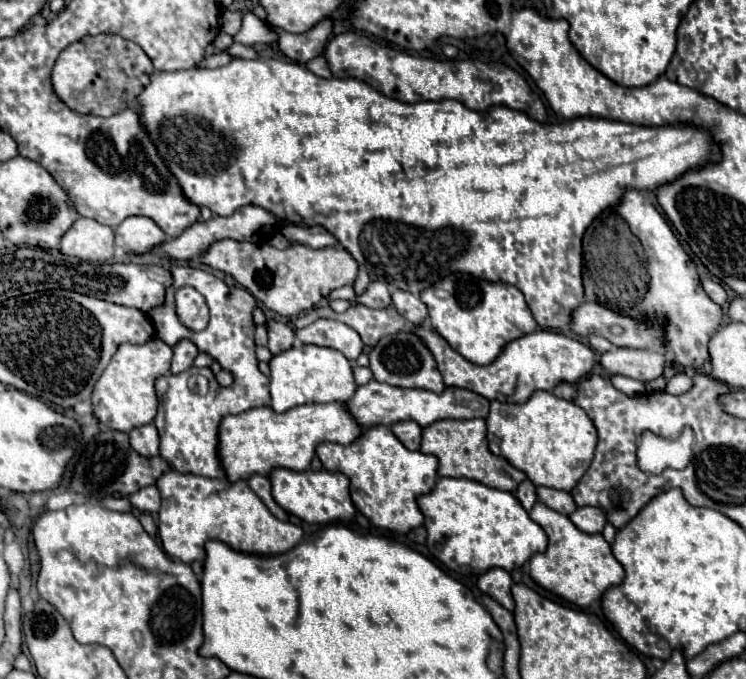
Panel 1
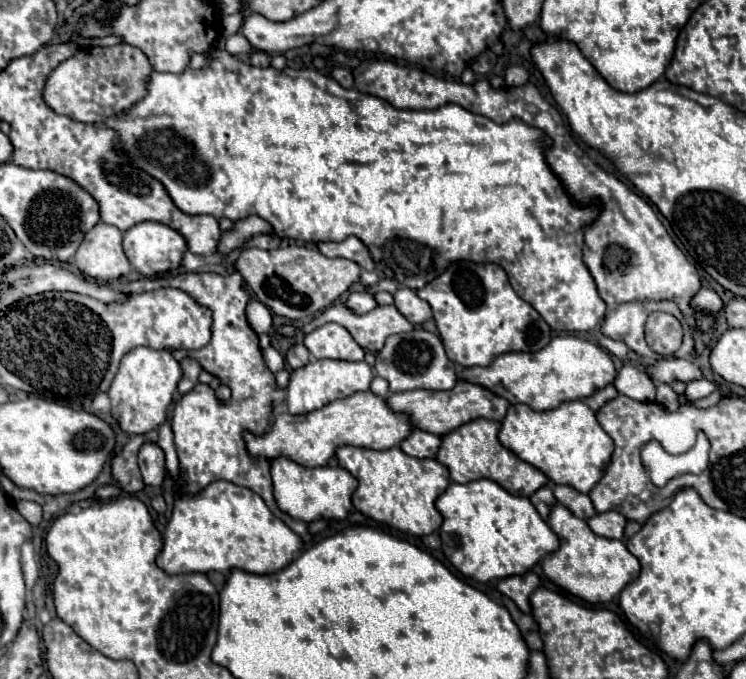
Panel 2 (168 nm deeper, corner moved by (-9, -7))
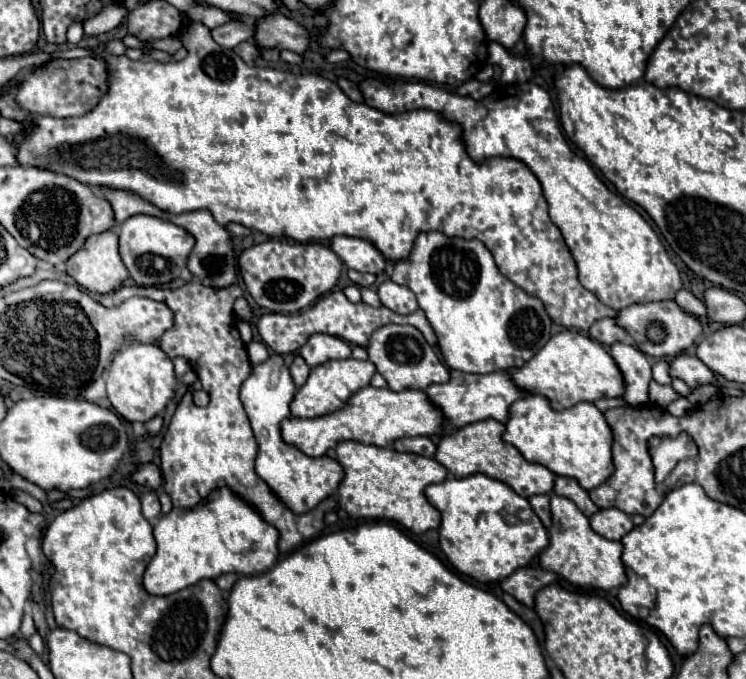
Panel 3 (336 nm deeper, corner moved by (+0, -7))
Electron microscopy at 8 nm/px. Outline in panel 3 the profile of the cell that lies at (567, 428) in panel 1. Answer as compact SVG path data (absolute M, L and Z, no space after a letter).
M533 394L511 406L503 440L513 444L529 462L547 466L557 476L575 478L585 490L597 488L613 474L613 432L603 412L591 402L579 402L565 410L553 410L549 398Z

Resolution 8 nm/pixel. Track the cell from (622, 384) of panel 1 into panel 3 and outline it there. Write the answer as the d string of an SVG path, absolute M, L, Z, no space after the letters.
M611 344L609 354L617 362L619 370L625 378L625 400L631 406L643 406L647 404L647 386L651 382L651 366L647 362L647 356L629 344Z

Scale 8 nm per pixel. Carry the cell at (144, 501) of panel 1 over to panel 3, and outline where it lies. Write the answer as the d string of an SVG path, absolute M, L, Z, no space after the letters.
M147 492L143 498L141 498L141 506L143 506L143 516L147 520L155 520L161 512L161 504L159 504L159 498L155 492Z

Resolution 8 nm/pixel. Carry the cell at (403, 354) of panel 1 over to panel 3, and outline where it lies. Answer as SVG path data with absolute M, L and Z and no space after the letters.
M387 324L385 328L377 328L367 344L367 354L369 360L377 366L377 372L395 392L405 388L425 390L431 384L449 382L449 368L437 358L435 350L427 344L423 334L409 324Z

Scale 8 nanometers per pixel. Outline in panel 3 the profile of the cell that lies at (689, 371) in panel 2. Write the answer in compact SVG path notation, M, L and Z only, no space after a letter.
M679 354L671 360L671 376L683 380L691 388L697 388L701 384L717 384L717 374L707 368L697 356L687 354Z

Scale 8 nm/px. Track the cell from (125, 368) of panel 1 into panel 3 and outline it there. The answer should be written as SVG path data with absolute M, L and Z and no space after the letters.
M127 344L111 360L107 374L107 396L113 408L127 422L149 422L153 416L161 414L169 400L175 396L175 370L167 354L155 344Z

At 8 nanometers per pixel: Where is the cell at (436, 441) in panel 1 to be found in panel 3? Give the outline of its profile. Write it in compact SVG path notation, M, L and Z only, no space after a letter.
M483 420L483 422L467 424L455 430L453 434L447 434L441 438L441 442L437 444L435 460L441 462L455 478L465 478L465 476L481 472L509 484L523 498L529 498L535 494L549 494L553 490L557 476L543 464L527 462L519 450L503 442L503 432L505 432L505 424L497 420Z

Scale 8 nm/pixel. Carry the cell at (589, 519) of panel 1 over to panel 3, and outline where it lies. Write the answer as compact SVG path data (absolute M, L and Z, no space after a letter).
M617 508L599 510L591 516L591 528L607 540L621 540L627 532L633 530L633 526L635 524L631 522L631 516Z

